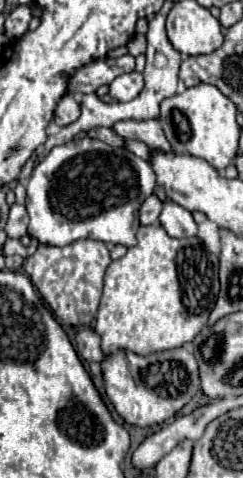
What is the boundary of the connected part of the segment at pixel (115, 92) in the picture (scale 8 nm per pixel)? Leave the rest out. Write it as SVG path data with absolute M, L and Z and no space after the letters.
M124 73L122 77L116 77L108 85L108 95L116 101L132 101L138 95L138 89L142 89L142 75L140 73Z

